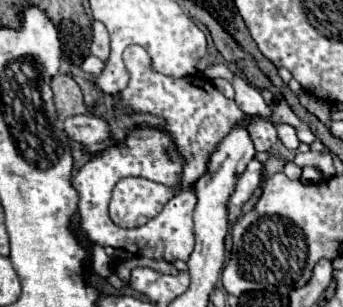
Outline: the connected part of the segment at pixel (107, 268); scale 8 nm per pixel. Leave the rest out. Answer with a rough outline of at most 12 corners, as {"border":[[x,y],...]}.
{"border":[[104,247],[92,251],[92,267],[96,275],[112,275],[112,259]]}

